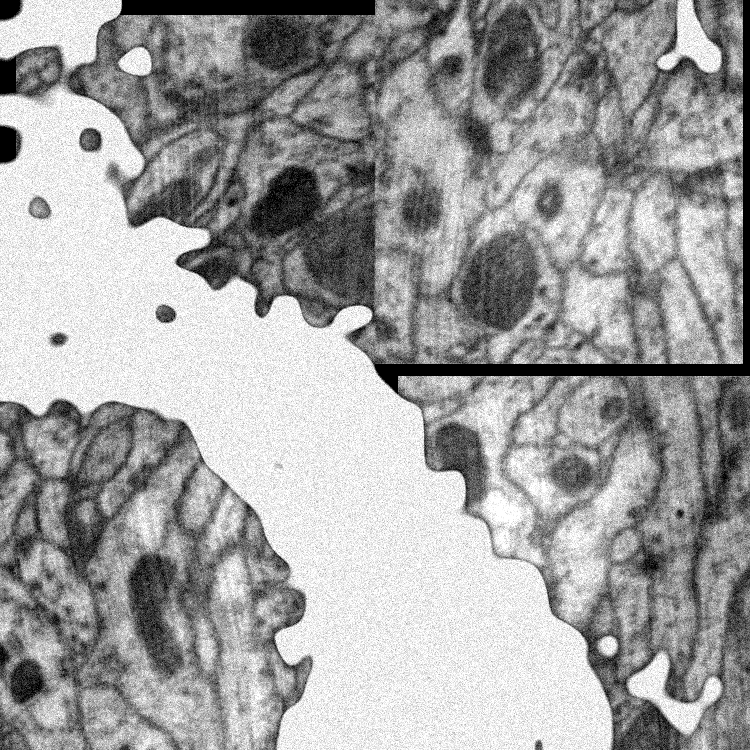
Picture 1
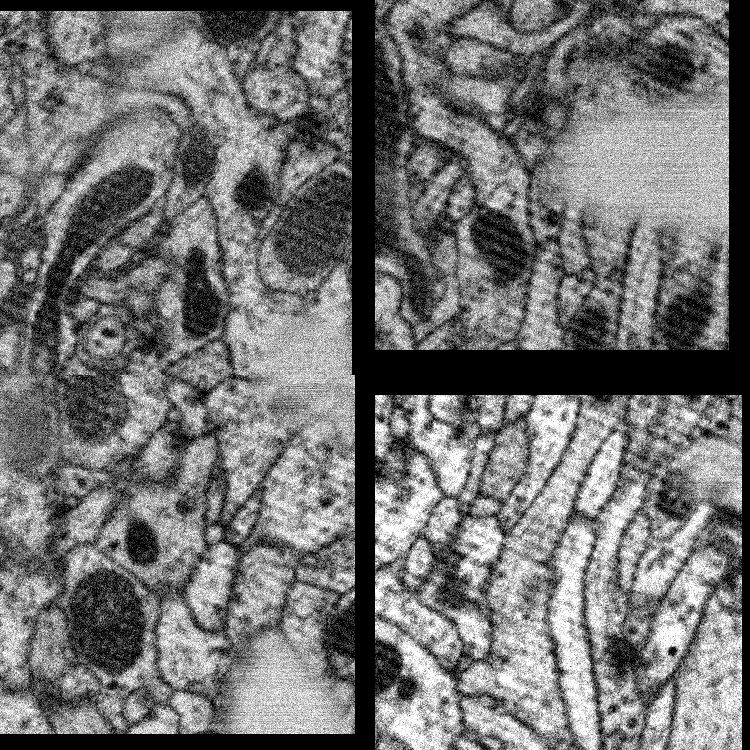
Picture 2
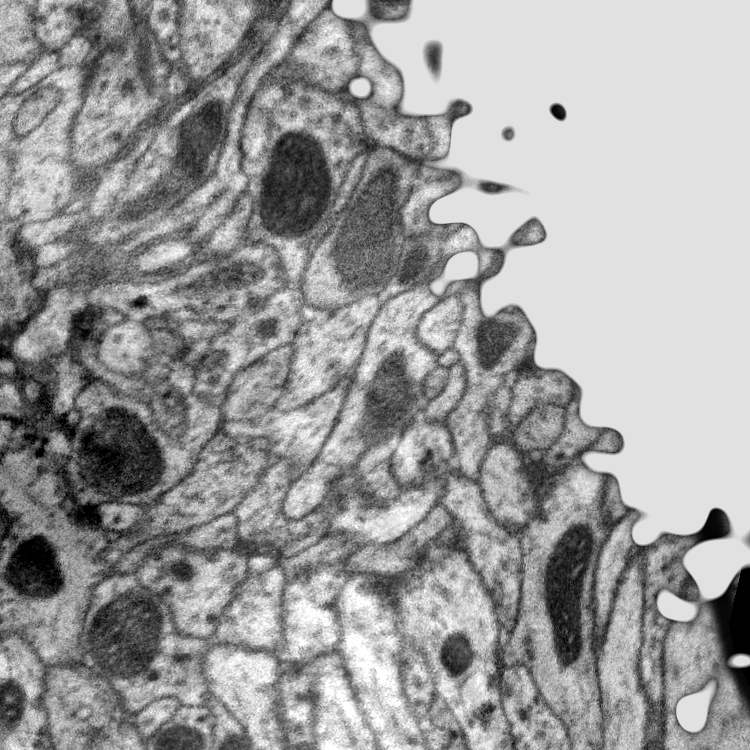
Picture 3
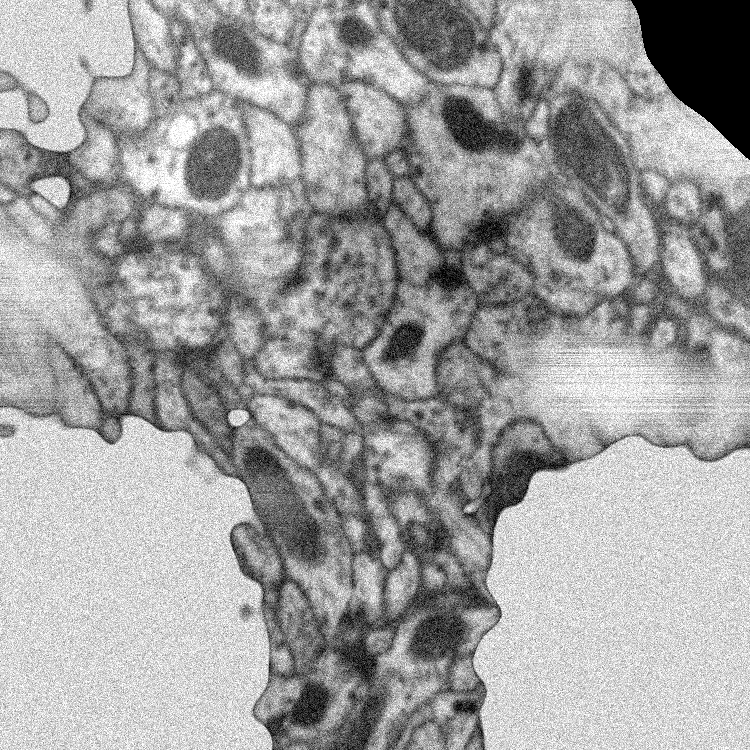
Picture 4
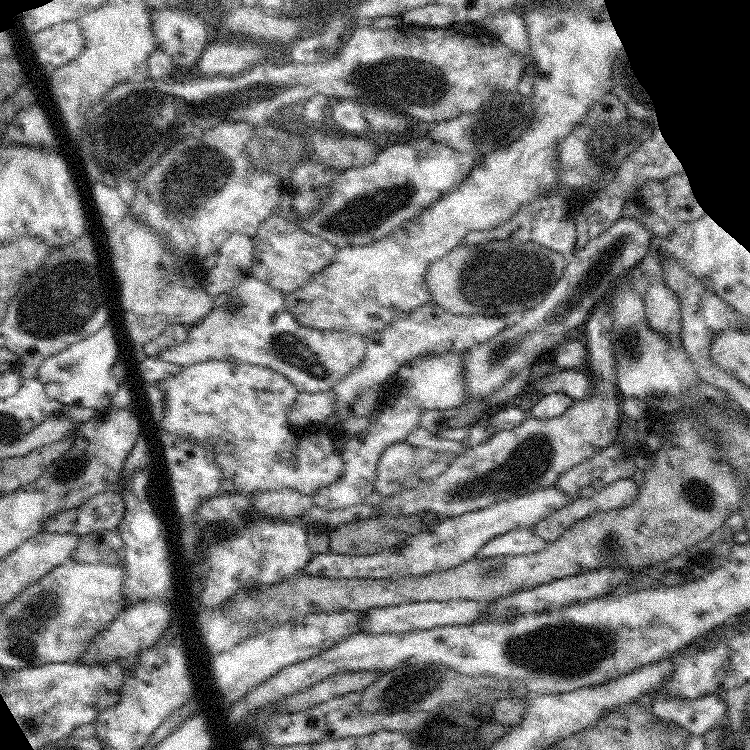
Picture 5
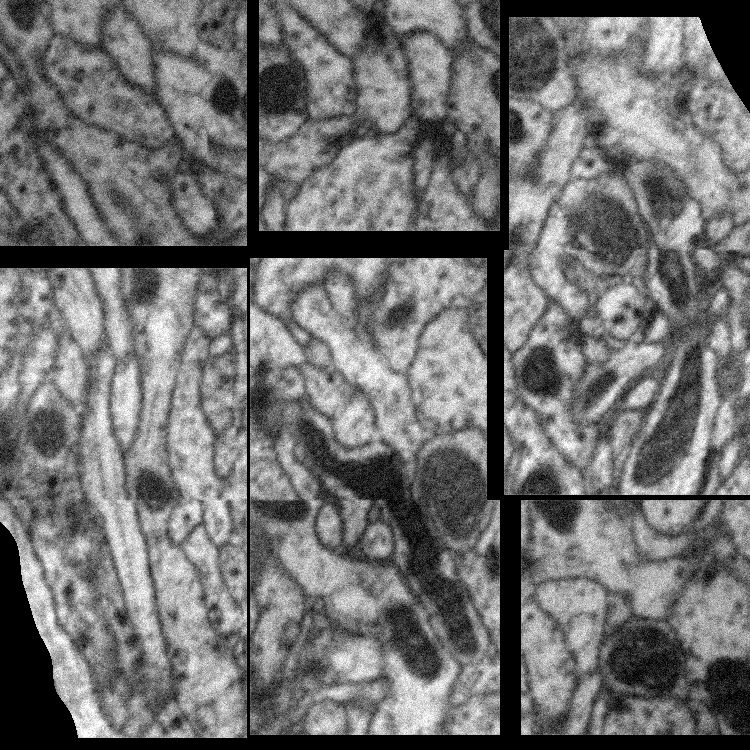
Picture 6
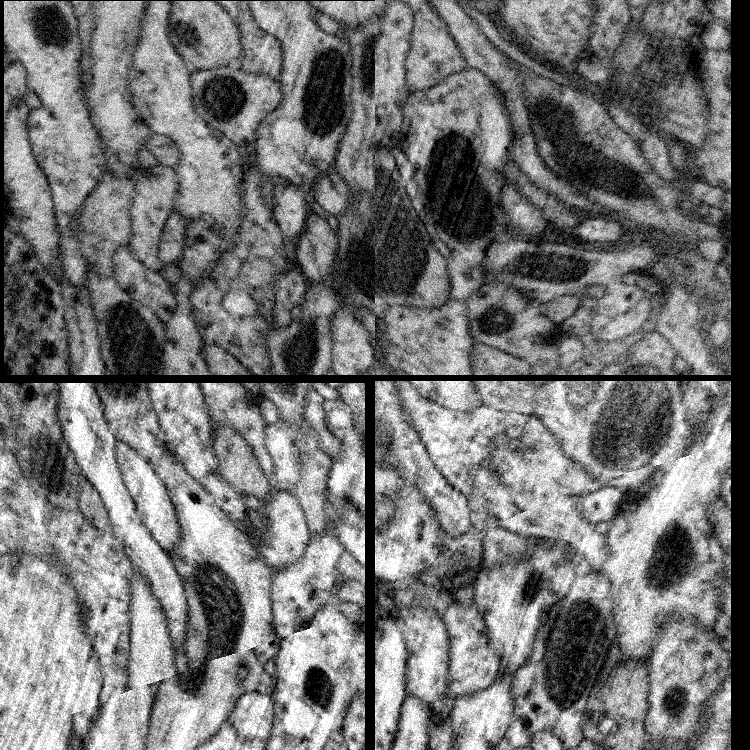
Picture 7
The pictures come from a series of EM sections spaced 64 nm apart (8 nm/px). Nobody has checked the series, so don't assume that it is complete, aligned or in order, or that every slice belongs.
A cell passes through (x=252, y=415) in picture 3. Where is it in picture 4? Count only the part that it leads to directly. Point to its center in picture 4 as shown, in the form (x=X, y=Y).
(x=501, y=336)

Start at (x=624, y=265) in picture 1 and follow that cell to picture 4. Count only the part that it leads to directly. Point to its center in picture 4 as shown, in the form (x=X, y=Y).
(x=377, y=124)

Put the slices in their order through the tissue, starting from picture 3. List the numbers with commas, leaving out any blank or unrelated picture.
3, 7, 1, 6, 2, 5, 4

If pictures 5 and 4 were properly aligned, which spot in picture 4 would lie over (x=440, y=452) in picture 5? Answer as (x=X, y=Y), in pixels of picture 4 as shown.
(x=309, y=450)

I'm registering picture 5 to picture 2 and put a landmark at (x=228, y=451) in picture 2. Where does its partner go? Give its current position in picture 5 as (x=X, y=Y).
(x=211, y=326)

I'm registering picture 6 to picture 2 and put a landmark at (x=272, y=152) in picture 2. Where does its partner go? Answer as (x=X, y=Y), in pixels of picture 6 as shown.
(x=552, y=535)

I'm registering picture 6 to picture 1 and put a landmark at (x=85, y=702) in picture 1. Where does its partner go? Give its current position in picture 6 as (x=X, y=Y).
(x=165, y=129)

